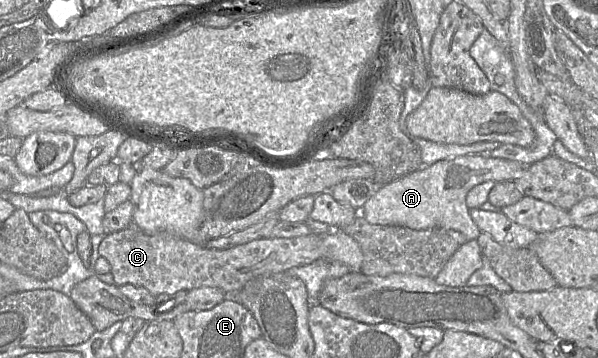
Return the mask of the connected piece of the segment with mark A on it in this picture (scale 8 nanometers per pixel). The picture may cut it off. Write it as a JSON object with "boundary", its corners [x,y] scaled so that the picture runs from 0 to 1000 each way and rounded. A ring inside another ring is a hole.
{"boundary":[[[816,427],[736,447],[634,520],[629,539],[612,561],[600,603],[627,628],[671,631],[692,642],[737,634],[766,645],[783,670],[798,668],[804,648],[779,573],[783,536],[811,506],[860,506],[875,492],[885,464],[858,447],[821,441]]]}

